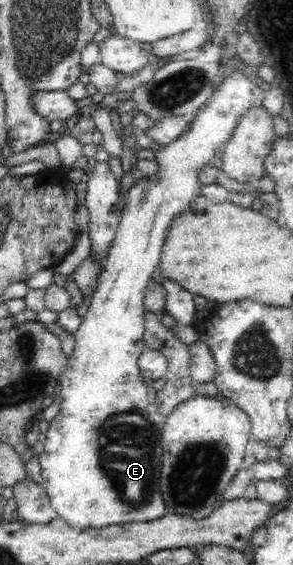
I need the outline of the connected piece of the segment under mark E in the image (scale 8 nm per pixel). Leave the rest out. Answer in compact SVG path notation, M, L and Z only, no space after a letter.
M233 70L233 72L227 77L220 77L220 82L217 85L211 101L207 101L200 110L194 114L193 121L190 125L190 130L183 132L180 138L177 138L173 143L166 146L161 146L154 155L155 163L157 163L157 172L149 177L141 177L136 181L136 184L126 192L126 199L121 206L121 219L112 241L106 261L104 262L102 272L99 275L98 287L93 292L91 303L88 306L86 314L82 317L82 323L79 330L74 334L76 343L74 344L74 351L71 357L68 359L68 365L62 372L60 379L61 384L61 397L62 402L60 405L59 413L55 416L54 421L51 421L49 431L47 431L47 442L44 445L44 452L38 456L39 463L41 465L41 473L43 477L43 486L45 491L48 493L50 504L52 508L58 513L63 520L65 520L71 527L79 530L86 529L101 529L107 526L119 526L131 522L150 522L154 519L159 519L163 515L167 514L167 508L165 500L161 495L160 488L160 475L162 466L162 430L166 423L166 418L159 412L158 403L156 402L158 391L152 386L147 387L143 382L143 376L141 374L139 364L139 357L141 353L146 349L146 342L144 339L144 316L146 315L144 307L145 291L151 277L153 277L153 271L157 269L160 257L162 254L162 247L165 243L166 237L168 236L167 229L171 225L174 218L179 213L187 210L187 207L201 196L201 189L204 184L204 180L210 177L210 165L209 161L213 159L213 155L223 150L225 143L228 139L231 139L239 119L252 109L253 107L259 107L263 105L264 92L257 83L253 82L245 72Z

